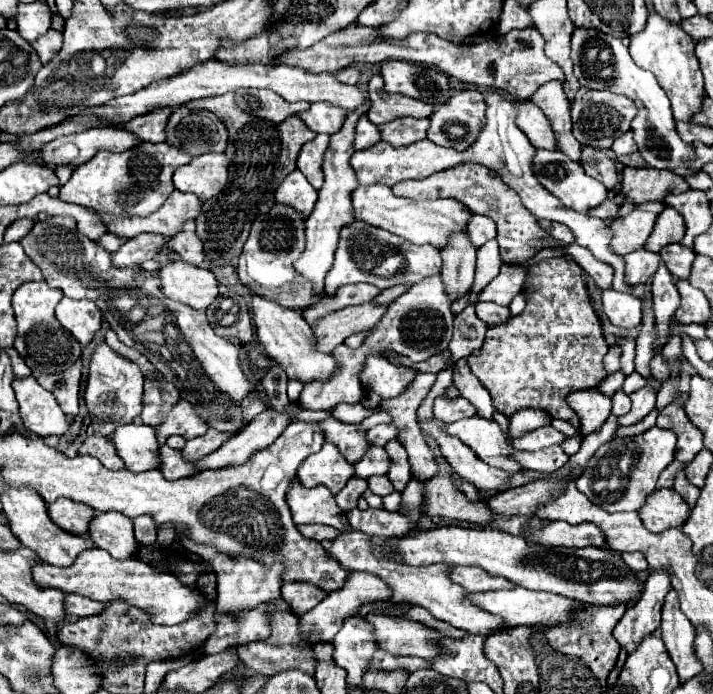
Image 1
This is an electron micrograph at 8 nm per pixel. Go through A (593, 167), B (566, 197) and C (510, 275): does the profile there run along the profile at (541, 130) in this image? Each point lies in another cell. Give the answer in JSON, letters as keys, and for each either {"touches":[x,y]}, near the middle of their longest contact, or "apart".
{"A":"apart","B":{"touches":[545,148]},"C":"apart"}

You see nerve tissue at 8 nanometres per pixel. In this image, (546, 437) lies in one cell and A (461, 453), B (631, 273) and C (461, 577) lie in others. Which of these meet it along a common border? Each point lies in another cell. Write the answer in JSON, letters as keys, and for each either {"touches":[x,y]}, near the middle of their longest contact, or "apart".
{"A":"apart","B":"apart","C":"apart"}

